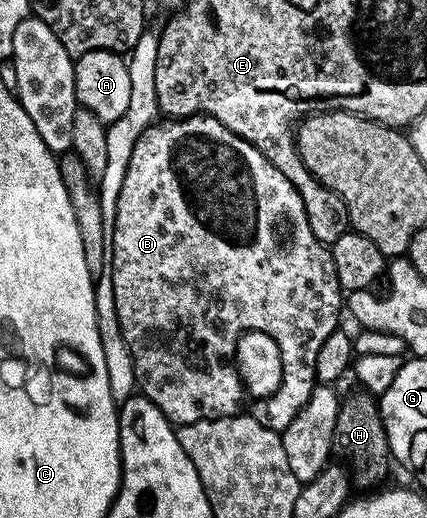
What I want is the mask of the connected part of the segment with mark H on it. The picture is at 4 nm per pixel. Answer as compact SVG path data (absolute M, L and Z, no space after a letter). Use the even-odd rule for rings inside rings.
M357 390L340 401L338 418L334 422L334 438L332 451L341 461L346 462L350 469L350 480L360 490L372 490L388 472L390 453L388 450L388 435L380 417L380 405L377 397L365 390ZM376 484L376 485L375 485Z

